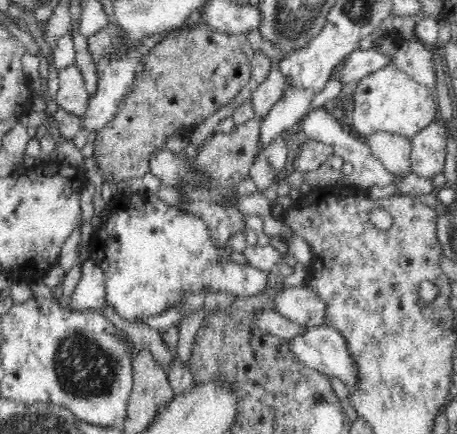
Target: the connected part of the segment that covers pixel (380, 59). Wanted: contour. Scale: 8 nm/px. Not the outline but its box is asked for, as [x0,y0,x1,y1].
[332,47,390,85]

